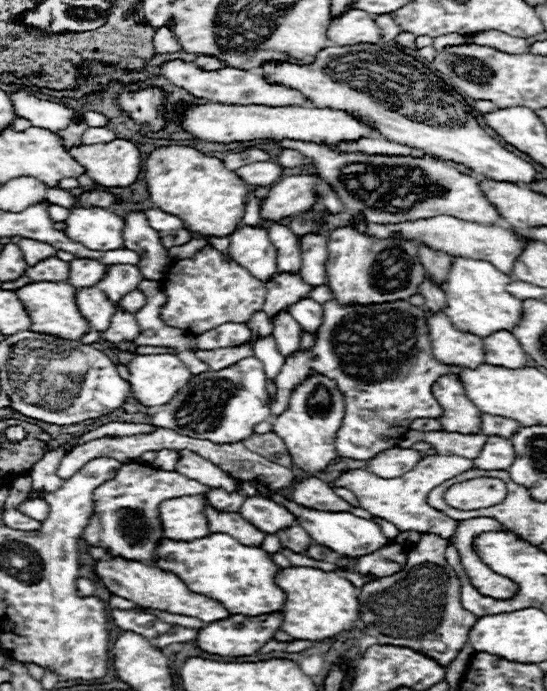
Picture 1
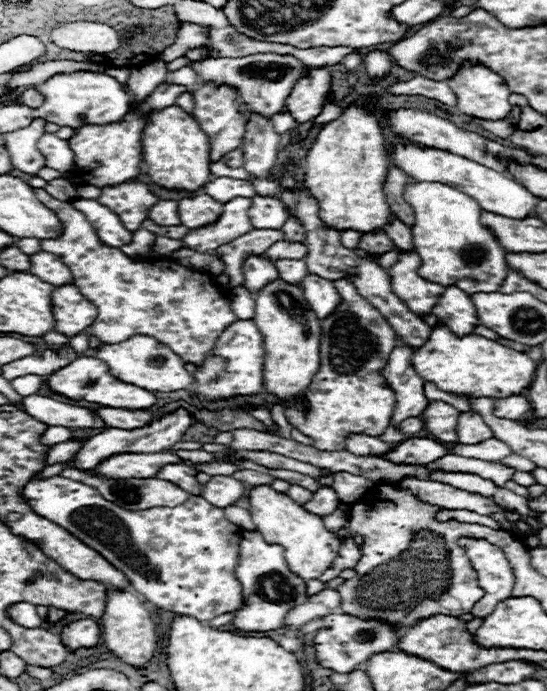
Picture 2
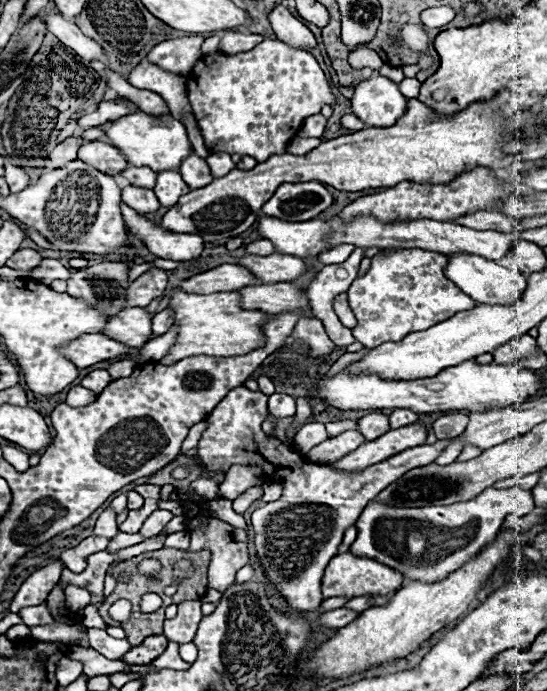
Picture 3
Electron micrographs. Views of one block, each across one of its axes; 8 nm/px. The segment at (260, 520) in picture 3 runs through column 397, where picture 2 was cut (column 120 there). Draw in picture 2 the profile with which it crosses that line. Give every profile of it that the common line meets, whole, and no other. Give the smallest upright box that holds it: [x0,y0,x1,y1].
[98,452,196,480]

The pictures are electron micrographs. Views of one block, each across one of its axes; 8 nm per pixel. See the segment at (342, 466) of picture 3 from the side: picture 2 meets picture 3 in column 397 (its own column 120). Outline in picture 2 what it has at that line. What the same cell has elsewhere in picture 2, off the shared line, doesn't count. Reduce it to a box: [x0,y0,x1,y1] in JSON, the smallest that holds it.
[72,408,192,472]

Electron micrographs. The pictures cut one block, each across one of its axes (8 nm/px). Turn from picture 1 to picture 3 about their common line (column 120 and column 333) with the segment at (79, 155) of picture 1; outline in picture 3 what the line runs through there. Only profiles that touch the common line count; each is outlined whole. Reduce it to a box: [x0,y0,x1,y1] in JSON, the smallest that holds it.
[160,92,514,242]

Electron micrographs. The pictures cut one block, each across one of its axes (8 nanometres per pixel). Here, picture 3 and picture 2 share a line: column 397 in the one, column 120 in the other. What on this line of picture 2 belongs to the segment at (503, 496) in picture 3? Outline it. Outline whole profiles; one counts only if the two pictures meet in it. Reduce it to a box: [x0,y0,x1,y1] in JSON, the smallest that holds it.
[22,476,242,622]

